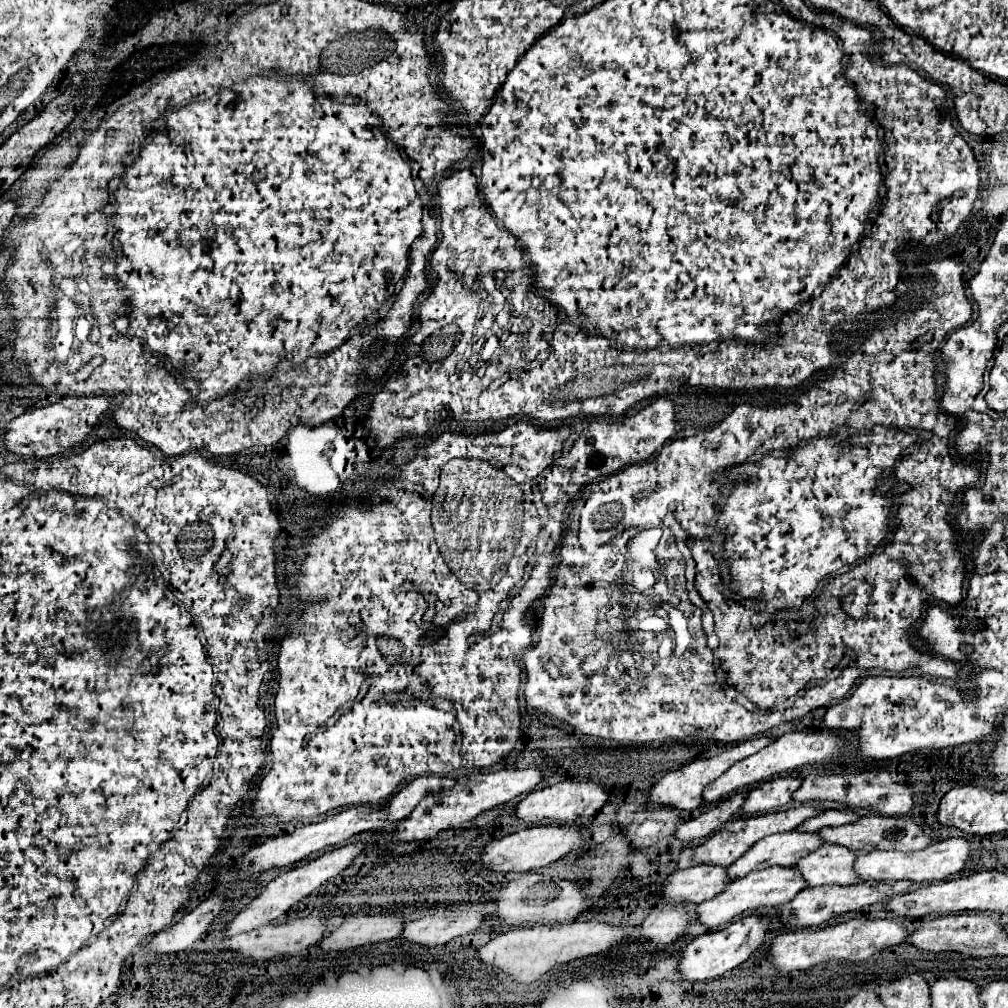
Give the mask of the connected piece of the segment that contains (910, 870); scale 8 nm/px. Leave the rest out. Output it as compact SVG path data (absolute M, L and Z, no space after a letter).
M947 839L941 843L933 843L927 849L915 853L901 853L901 851L871 851L861 855L855 861L855 873L859 881L913 881L913 883L935 883L945 881L949 877L957 877L963 871L965 861L969 859L971 843L965 839Z

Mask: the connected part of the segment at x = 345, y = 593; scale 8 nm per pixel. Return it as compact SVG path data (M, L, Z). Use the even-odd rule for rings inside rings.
M660 397L643 411L639 411L633 417L619 417L613 421L607 421L603 417L573 417L563 423L551 423L551 425L537 425L529 421L514 423L503 431L489 431L487 435L481 437L481 433L455 433L445 431L441 433L435 441L425 445L407 465L403 465L400 477L394 476L394 486L384 485L381 489L373 492L372 503L367 505L357 505L341 509L334 517L333 521L323 527L317 533L311 533L313 539L307 543L307 555L297 571L297 589L299 589L299 611L301 617L289 625L285 635L279 639L279 691L275 697L275 717L277 717L277 731L271 737L271 755L273 755L273 767L271 771L263 777L259 785L259 793L255 799L255 819L263 823L263 817L275 817L275 823L289 823L289 821L317 821L319 815L325 815L333 809L342 807L355 807L363 803L377 805L379 801L387 799L389 795L395 793L395 789L403 781L413 781L415 777L421 775L439 775L445 777L449 773L455 773L459 769L489 769L497 765L501 759L505 759L511 751L515 751L515 743L521 739L521 711L519 711L519 685L521 685L521 655L525 649L531 647L531 619L529 615L529 603L539 599L547 585L549 585L549 571L555 563L557 555L557 545L561 539L561 523L565 519L563 511L567 503L579 493L579 489L595 479L607 477L617 473L619 469L647 461L659 447L663 447L669 437L673 435L673 421L675 409L673 403L665 397ZM451 459L483 459L491 463L493 467L499 467L505 471L515 483L523 487L523 503L527 503L527 523L523 523L523 539L519 539L517 549L515 549L515 559L511 559L511 567L507 567L507 575L491 587L491 591L473 591L471 587L466 587L443 563L443 555L439 551L439 545L435 543L435 529L431 523L431 503L437 487L439 487L439 471L441 467L451 461ZM519 547L535 547L535 587L515 587L515 575L519 575Z

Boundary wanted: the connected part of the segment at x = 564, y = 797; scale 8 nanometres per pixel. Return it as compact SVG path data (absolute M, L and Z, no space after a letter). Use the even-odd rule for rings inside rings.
M557 783L553 787L545 787L545 789L537 789L531 791L527 797L523 797L517 805L515 805L515 815L525 823L525 825L543 825L543 823L559 823L559 825L567 825L573 823L579 817L591 817L595 815L607 801L607 793L591 783Z

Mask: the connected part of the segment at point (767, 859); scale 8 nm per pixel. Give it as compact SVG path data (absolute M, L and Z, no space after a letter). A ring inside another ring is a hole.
M779 833L779 835L769 835L767 839L761 839L747 851L743 857L739 857L735 863L727 867L729 879L739 879L745 877L751 871L773 867L773 865L783 865L789 867L795 863L795 859L803 859L803 855L809 855L811 851L817 851L823 845L817 833Z

